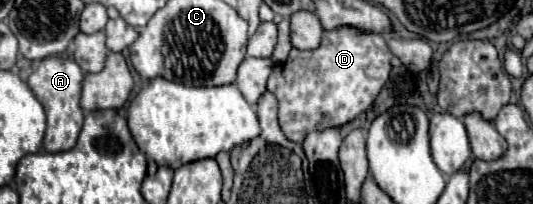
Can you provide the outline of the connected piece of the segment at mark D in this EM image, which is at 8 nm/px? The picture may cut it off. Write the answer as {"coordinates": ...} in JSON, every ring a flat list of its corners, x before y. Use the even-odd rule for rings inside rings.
{"coordinates":[[351,27,323,31,323,41,313,51,291,49,287,61,273,67,267,85,279,103,279,125,285,137,303,143,307,133,343,127,367,111,389,79,391,57,383,35,361,33]]}

